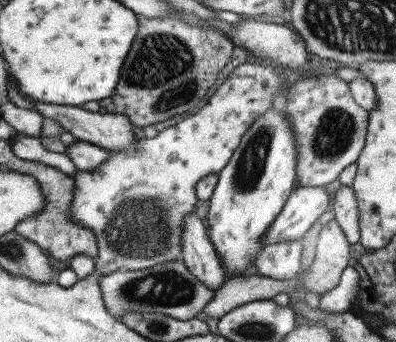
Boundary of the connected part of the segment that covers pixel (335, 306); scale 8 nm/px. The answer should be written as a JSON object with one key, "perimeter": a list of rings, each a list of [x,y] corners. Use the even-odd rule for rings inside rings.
{"perimeter":[[[346,267],[339,276],[339,282],[330,291],[322,293],[314,300],[314,307],[327,313],[343,313],[352,310],[353,298],[357,293],[354,270]]]}

